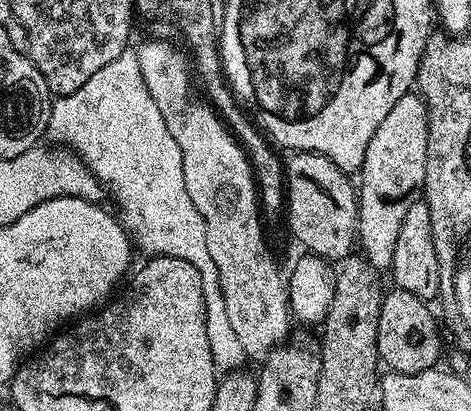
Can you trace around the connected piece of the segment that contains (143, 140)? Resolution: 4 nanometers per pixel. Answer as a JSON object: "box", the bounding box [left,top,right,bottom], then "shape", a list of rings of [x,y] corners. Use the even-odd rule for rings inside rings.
{"box":[48,49,247,373],"shape":[[[127,49],[116,57],[116,61],[108,61],[104,69],[96,69],[80,89],[71,95],[57,96],[50,104],[50,121],[48,135],[55,144],[65,145],[73,151],[107,192],[114,194],[114,199],[123,207],[130,222],[134,223],[133,236],[146,249],[146,255],[167,255],[180,257],[188,261],[200,273],[202,288],[206,294],[206,322],[210,333],[212,361],[219,372],[229,373],[239,370],[247,362],[244,345],[233,331],[228,318],[228,308],[224,306],[224,293],[220,289],[220,275],[216,273],[216,265],[208,253],[208,237],[204,229],[204,217],[200,217],[200,209],[192,205],[192,197],[188,197],[188,189],[184,185],[184,165],[180,157],[180,145],[176,145],[172,133],[168,133],[168,125],[164,125],[164,117],[160,117],[160,109],[152,101],[148,93],[148,85],[144,85],[144,76],[140,73],[140,61],[136,50]]]}

